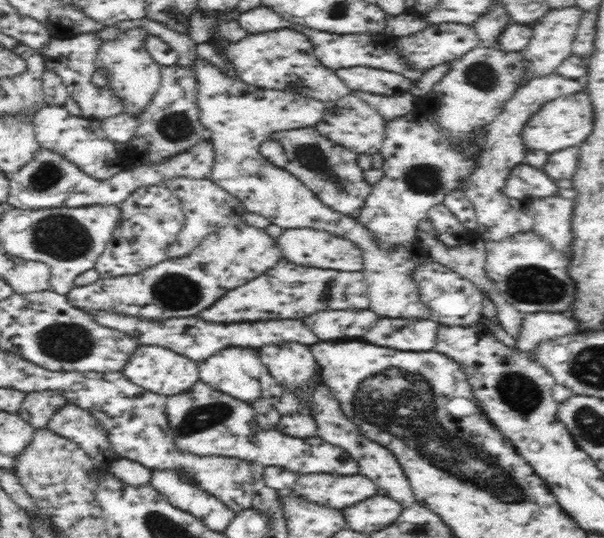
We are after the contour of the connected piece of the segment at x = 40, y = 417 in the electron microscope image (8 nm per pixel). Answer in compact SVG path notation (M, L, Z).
M35 392L27 393L20 404L18 414L21 415L34 429L48 426L51 417L63 406L69 404L62 393Z

